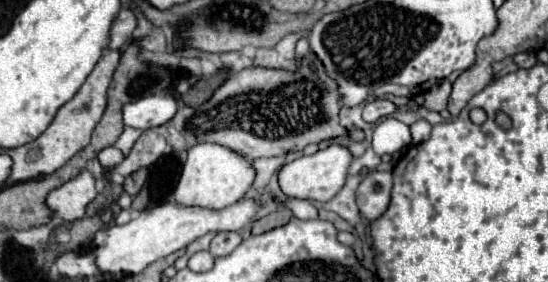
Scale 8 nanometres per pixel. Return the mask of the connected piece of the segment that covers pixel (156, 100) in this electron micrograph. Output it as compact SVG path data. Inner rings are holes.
M160 93L142 97L124 105L124 125L136 129L150 129L168 123L178 111L178 97L174 93Z

